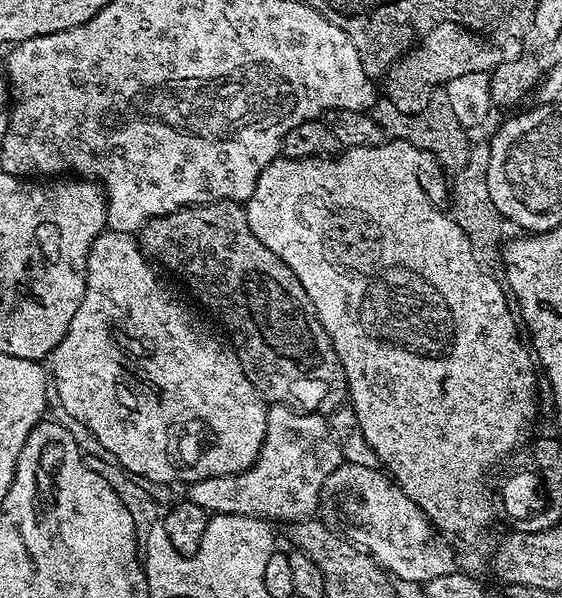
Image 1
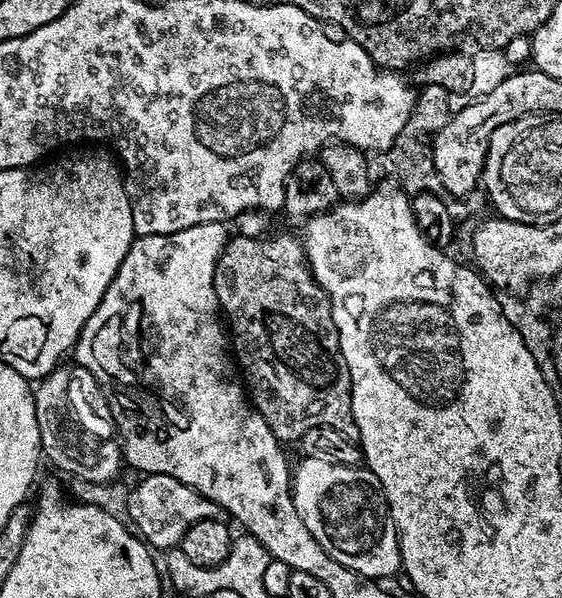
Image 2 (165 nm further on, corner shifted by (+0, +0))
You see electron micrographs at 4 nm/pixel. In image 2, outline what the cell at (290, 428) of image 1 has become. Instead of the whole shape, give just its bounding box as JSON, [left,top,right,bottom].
[127,474,222,550]

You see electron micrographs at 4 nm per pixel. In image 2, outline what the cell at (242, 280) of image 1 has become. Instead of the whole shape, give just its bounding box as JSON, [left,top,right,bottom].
[214,234,360,442]

